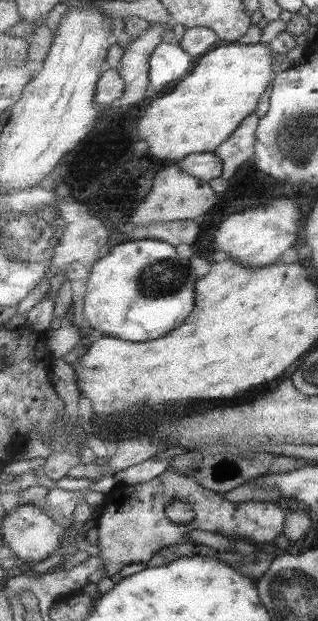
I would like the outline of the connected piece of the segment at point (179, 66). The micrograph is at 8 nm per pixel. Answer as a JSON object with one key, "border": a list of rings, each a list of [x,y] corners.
{"border":[[[163,42],[152,57],[151,82],[155,94],[165,90],[169,84],[189,76],[194,59],[178,42]]]}

